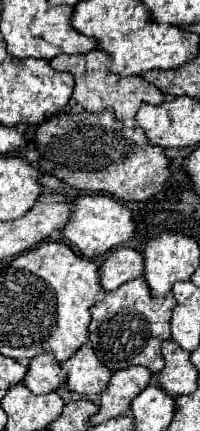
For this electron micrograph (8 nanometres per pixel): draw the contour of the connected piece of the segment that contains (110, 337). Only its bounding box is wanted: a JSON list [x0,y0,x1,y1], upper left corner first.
[88,278,174,374]

